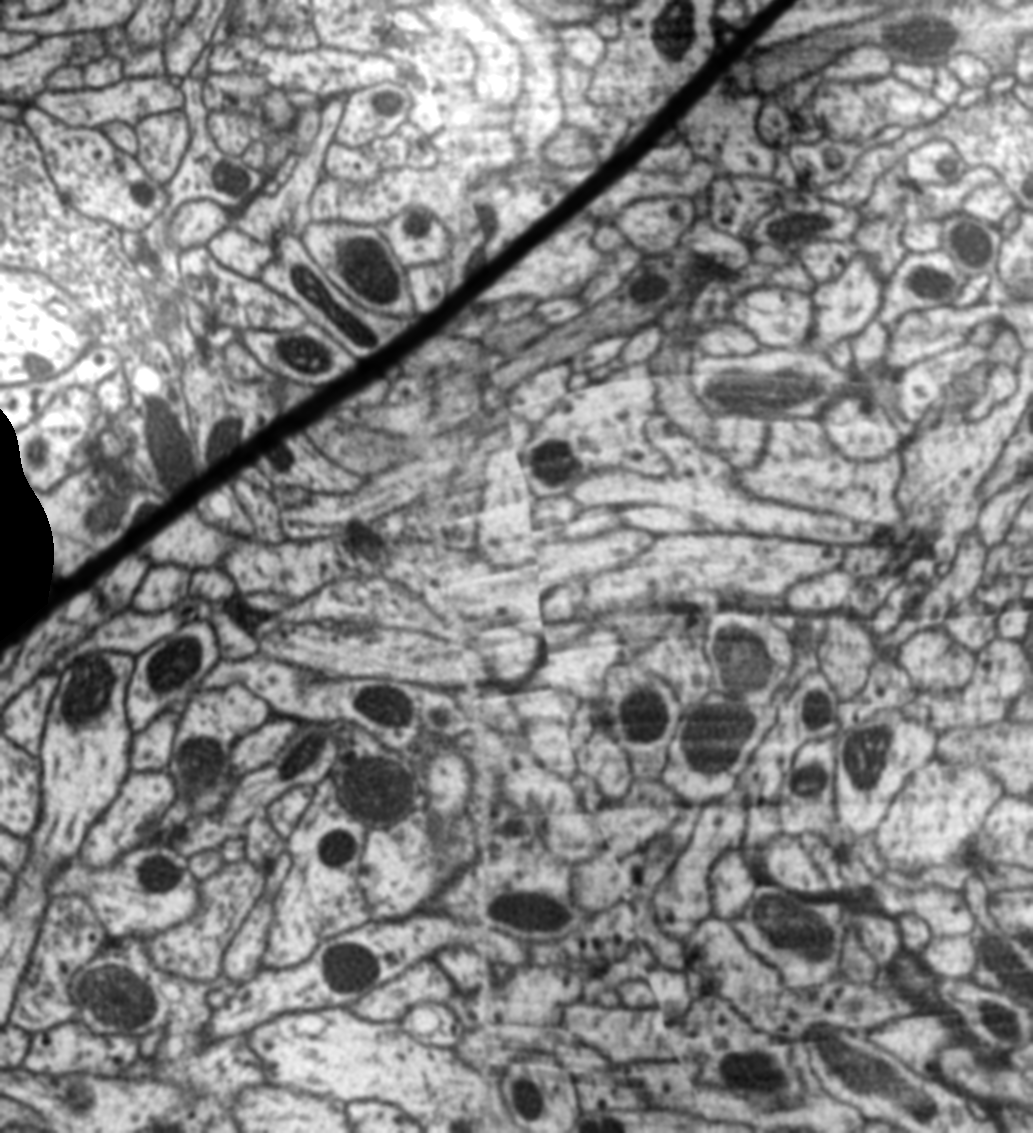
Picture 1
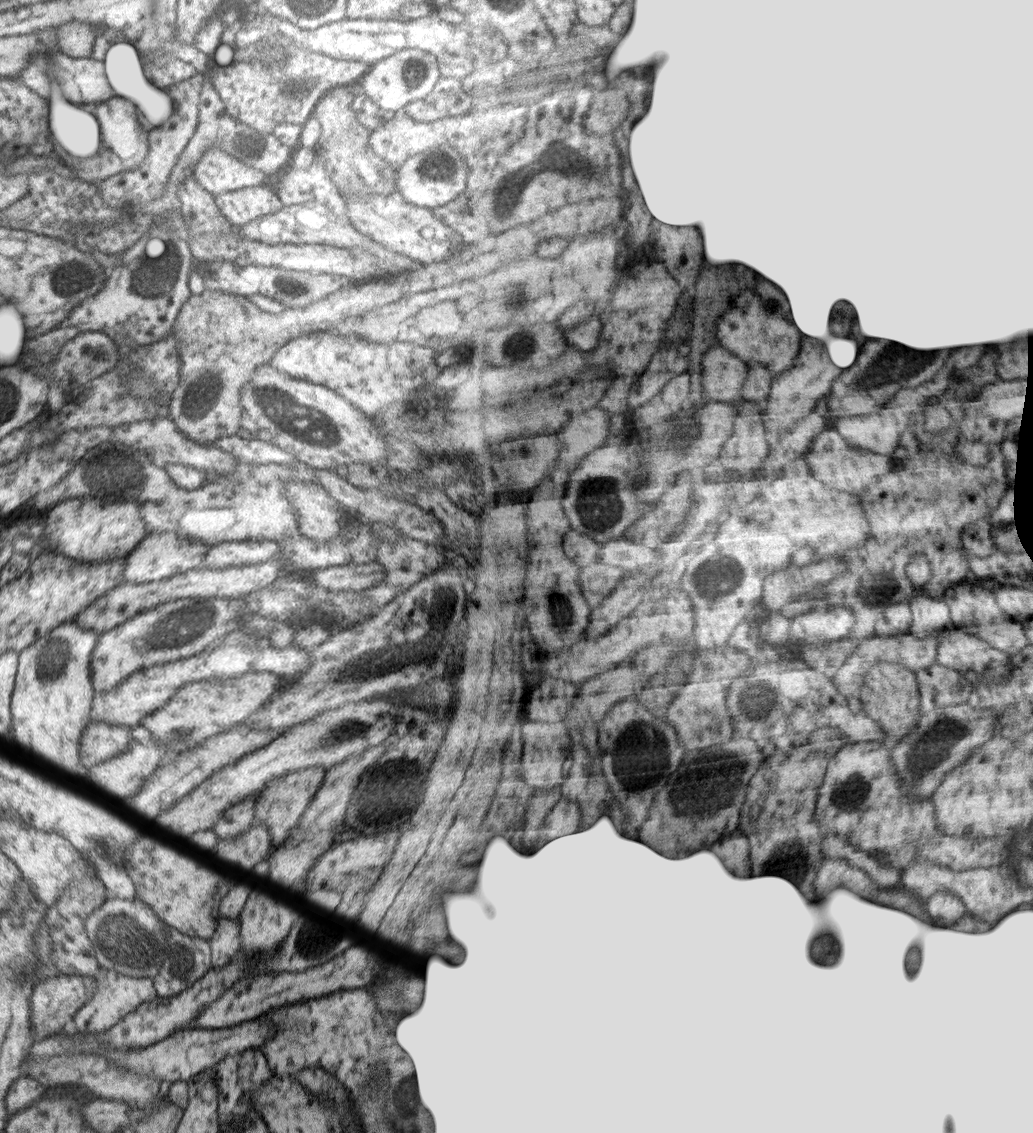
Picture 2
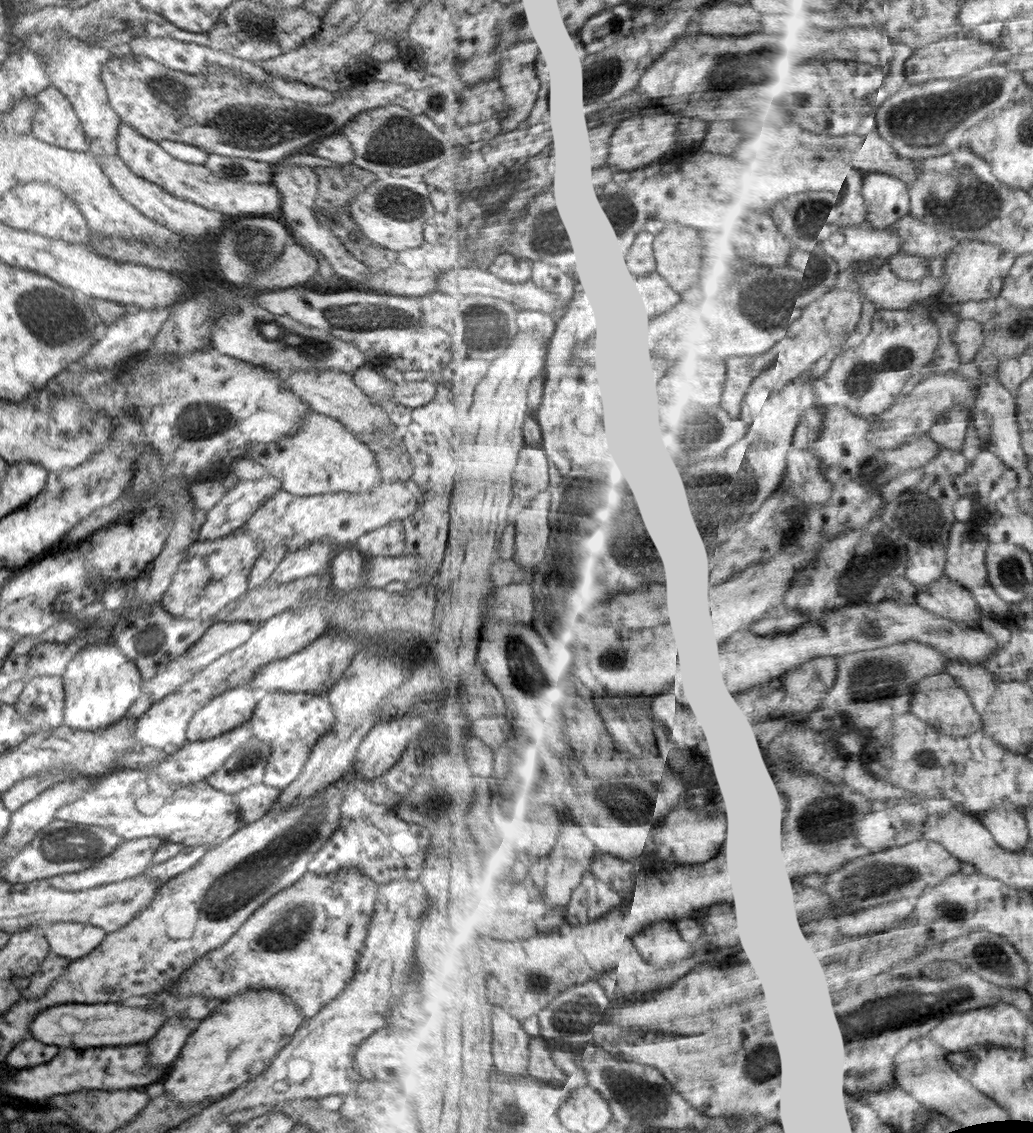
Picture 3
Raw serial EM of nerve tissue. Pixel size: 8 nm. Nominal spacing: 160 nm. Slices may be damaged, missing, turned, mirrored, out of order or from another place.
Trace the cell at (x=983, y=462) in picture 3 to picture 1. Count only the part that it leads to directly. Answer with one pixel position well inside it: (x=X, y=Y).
(x=1030, y=523)

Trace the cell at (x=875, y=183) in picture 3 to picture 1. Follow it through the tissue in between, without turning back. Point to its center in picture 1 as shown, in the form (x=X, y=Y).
(x=824, y=260)

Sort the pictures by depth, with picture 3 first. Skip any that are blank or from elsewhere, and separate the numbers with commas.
3, 2, 1

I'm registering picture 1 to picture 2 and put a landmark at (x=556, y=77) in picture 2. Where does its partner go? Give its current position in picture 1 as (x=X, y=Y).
(x=536, y=103)

